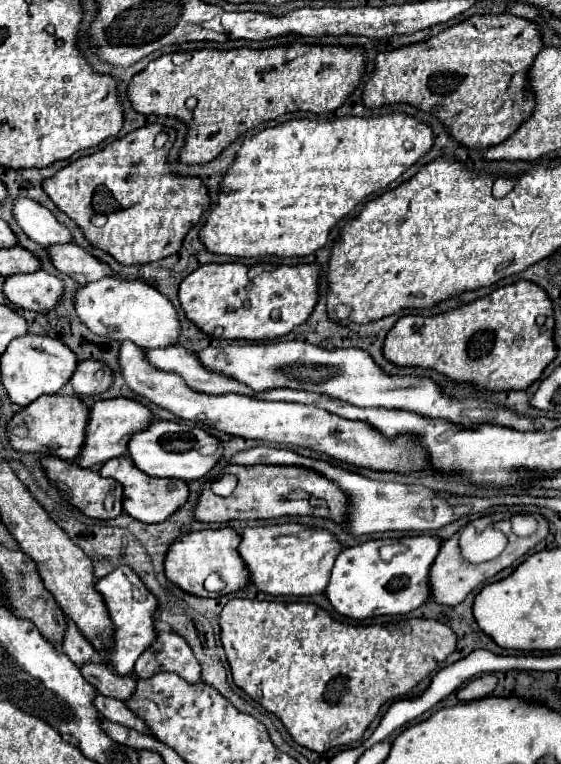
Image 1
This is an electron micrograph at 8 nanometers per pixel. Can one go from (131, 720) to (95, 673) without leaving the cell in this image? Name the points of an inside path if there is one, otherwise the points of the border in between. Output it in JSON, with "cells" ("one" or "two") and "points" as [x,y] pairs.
{"cells":"two","points":[[98,694],[103,694],[105,695],[105,697],[112,697],[118,699],[119,701],[126,702]]}

